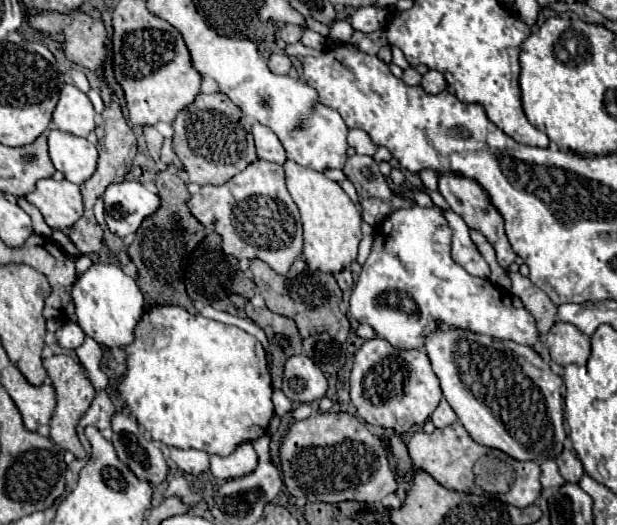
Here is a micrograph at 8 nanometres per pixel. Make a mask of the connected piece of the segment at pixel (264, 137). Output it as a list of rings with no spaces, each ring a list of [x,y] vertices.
[[[253,123],[251,133],[253,133],[253,137],[255,137],[255,147],[257,147],[257,157],[259,157],[259,159],[275,161],[275,163],[279,163],[279,165],[285,163],[285,159],[287,159],[285,149],[283,149],[281,141],[275,137],[275,133],[273,133],[271,129],[267,129],[265,125]]]

